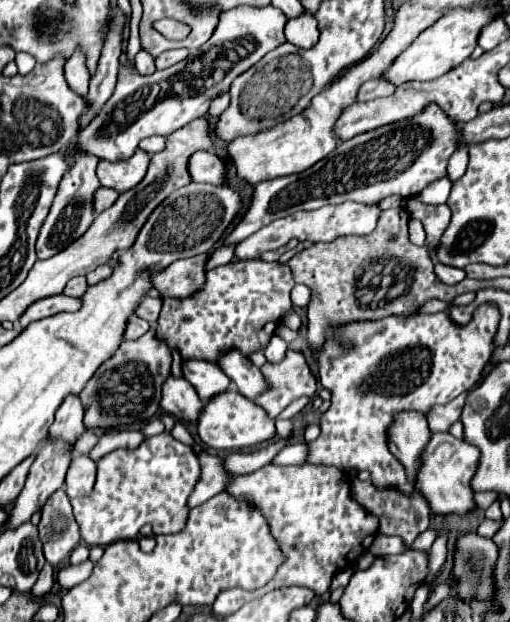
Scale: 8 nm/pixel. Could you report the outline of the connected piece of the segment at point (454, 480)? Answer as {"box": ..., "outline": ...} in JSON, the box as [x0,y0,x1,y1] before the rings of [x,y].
{"box":[416,434,480,514],"outline":[[[432,434],[426,450],[424,450],[424,462],[420,468],[420,474],[416,478],[416,488],[426,494],[426,500],[430,502],[430,508],[434,514],[468,514],[476,508],[474,502],[474,490],[470,486],[472,476],[478,470],[480,450],[464,440],[454,438],[452,434]]]}

